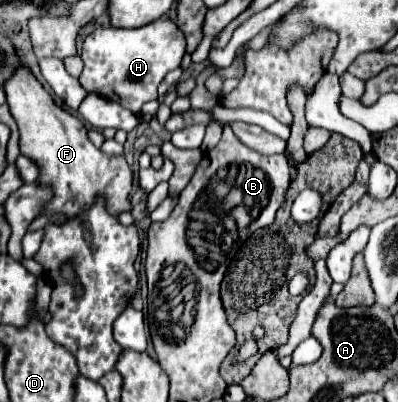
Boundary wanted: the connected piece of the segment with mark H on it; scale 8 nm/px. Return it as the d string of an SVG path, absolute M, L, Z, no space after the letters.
M159 18L135 30L97 28L83 42L81 58L85 62L85 68L79 76L79 82L87 92L95 90L101 96L109 96L109 92L113 92L113 100L119 100L121 106L139 114L145 102L157 98L157 86L165 74L179 68L183 54L185 36L169 18Z

